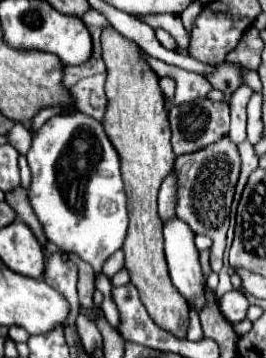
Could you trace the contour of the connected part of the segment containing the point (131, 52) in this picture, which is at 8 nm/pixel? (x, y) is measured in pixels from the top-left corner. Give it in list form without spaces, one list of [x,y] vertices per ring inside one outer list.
[[[105,27],[101,43],[103,61],[107,65],[107,109],[101,123],[121,161],[121,177],[129,211],[129,229],[123,243],[125,269],[129,271],[131,283],[137,287],[151,319],[177,339],[185,339],[189,327],[189,305],[169,281],[163,253],[161,219],[157,215],[157,193],[163,179],[171,173],[175,161],[167,119],[169,111],[165,109],[167,99],[159,87],[159,75],[149,67],[135,41],[129,41],[113,27]]]

